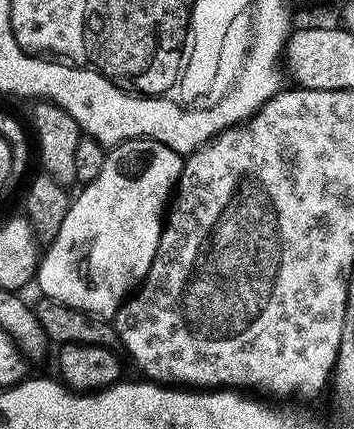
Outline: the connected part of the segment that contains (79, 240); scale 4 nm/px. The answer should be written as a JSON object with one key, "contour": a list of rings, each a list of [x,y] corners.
{"contour":[[[127,139],[125,143],[116,144],[107,154],[96,180],[77,199],[75,196],[71,200],[62,227],[43,248],[34,283],[40,286],[39,294],[45,299],[111,320],[134,289],[144,282],[150,261],[154,261],[160,231],[164,228],[166,204],[180,181],[184,159],[174,149],[153,139]]]}

